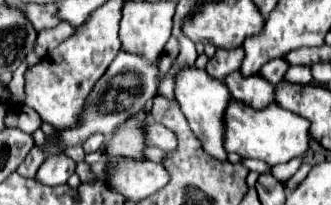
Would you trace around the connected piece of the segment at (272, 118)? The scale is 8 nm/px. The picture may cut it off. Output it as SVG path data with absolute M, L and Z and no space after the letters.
M230 100L224 112L224 148L236 152L242 158L260 158L268 164L288 162L294 156L302 156L308 150L308 122L278 104L268 104L262 110L254 110L240 100Z

